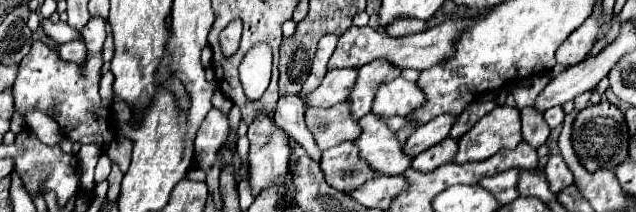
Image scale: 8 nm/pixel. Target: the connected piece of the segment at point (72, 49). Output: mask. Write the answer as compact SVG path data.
M68 41L60 47L56 47L56 55L64 61L82 65L86 59L86 45L84 45L84 41Z

